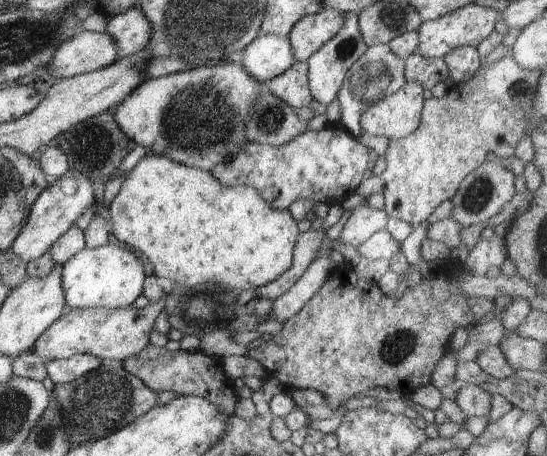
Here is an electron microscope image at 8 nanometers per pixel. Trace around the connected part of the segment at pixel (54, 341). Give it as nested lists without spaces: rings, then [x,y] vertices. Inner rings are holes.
[[[166,297],[157,302],[150,302],[146,307],[137,309],[133,306],[125,308],[65,308],[65,312],[52,325],[44,330],[30,352],[37,353],[43,360],[65,360],[76,354],[88,354],[98,356],[104,360],[125,360],[127,357],[135,356],[142,352],[149,343],[150,330],[158,314],[165,307]]]

